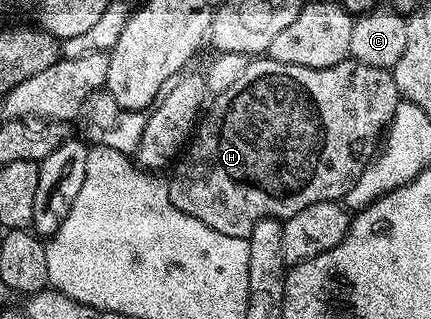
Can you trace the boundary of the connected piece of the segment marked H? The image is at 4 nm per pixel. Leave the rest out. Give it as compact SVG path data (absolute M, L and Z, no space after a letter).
M267 56L253 57L248 63L246 72L242 72L242 76L238 76L238 80L234 80L234 84L230 84L230 88L226 88L226 92L215 95L213 102L216 103L213 106L211 103L207 107L206 113L199 119L182 157L175 163L177 166L176 171L172 174L172 179L170 177L167 179L166 185L170 200L174 204L174 208L202 220L202 224L214 228L214 232L222 232L226 236L247 238L248 233L254 228L254 224L258 224L263 218L283 220L294 216L294 212L302 212L302 208L310 208L310 204L343 199L344 193L357 182L369 162L376 157L378 147L382 142L382 135L392 125L392 117L401 100L400 90L396 87L391 70L362 64L351 56L344 62L334 64L334 68L298 68L294 64L278 64L278 60Z

